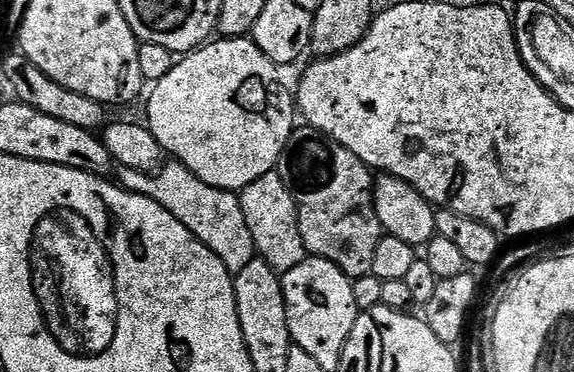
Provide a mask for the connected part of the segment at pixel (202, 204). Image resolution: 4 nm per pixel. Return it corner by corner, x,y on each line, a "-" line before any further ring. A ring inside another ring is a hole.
175,161
167,162
156,173
146,174
130,168
119,168
117,173
117,182
123,189
144,195
175,215
180,223
184,223
224,263
231,276
239,274
248,267
248,263
256,259
257,249
244,217
241,198
233,190
214,188

